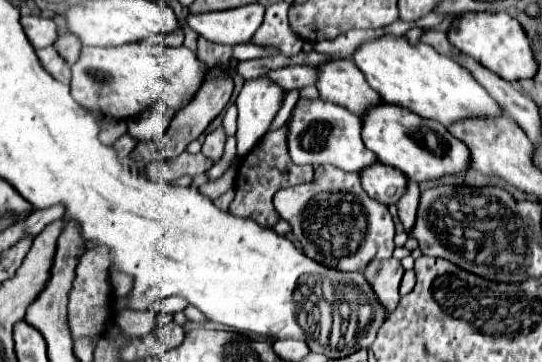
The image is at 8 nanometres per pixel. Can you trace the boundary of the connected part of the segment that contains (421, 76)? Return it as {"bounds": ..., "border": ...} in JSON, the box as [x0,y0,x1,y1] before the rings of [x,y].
{"bounds":[352,36,504,128],"border":[[[384,36],[362,44],[352,54],[352,60],[384,102],[408,108],[422,118],[440,122],[446,128],[466,118],[504,116],[504,110],[496,104],[496,100],[492,100],[492,96],[488,96],[488,92],[464,66],[456,64],[448,56],[436,54],[428,44],[416,44],[416,48],[412,48],[396,36]]]}

